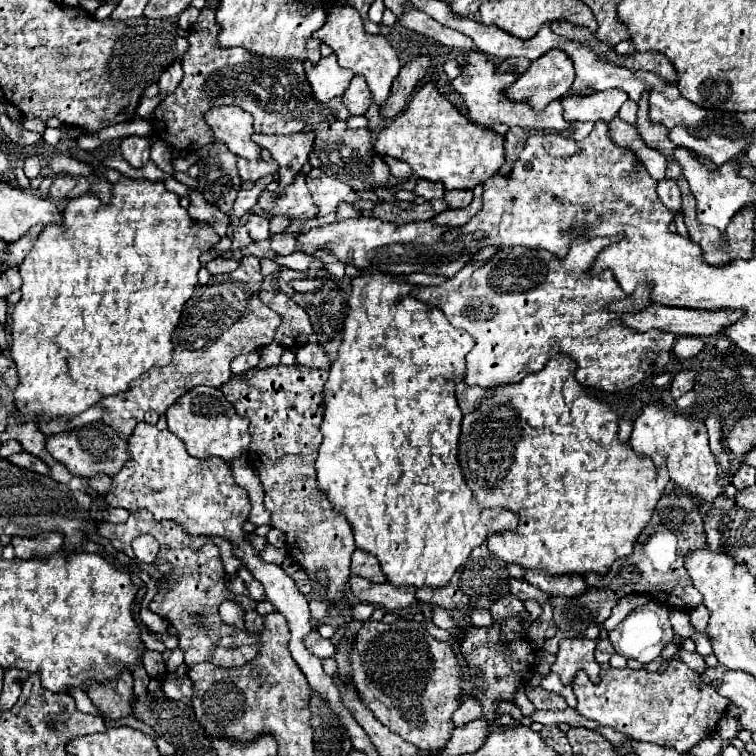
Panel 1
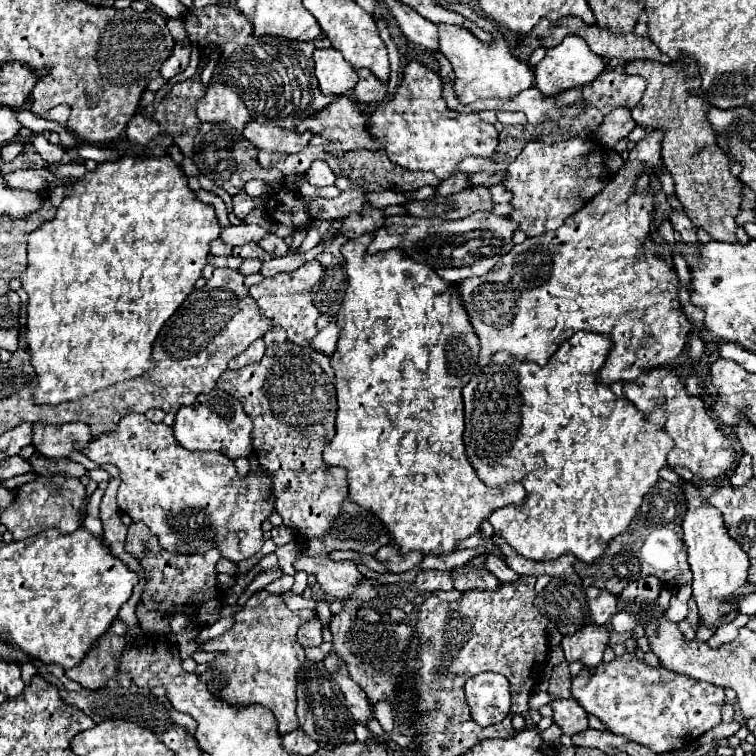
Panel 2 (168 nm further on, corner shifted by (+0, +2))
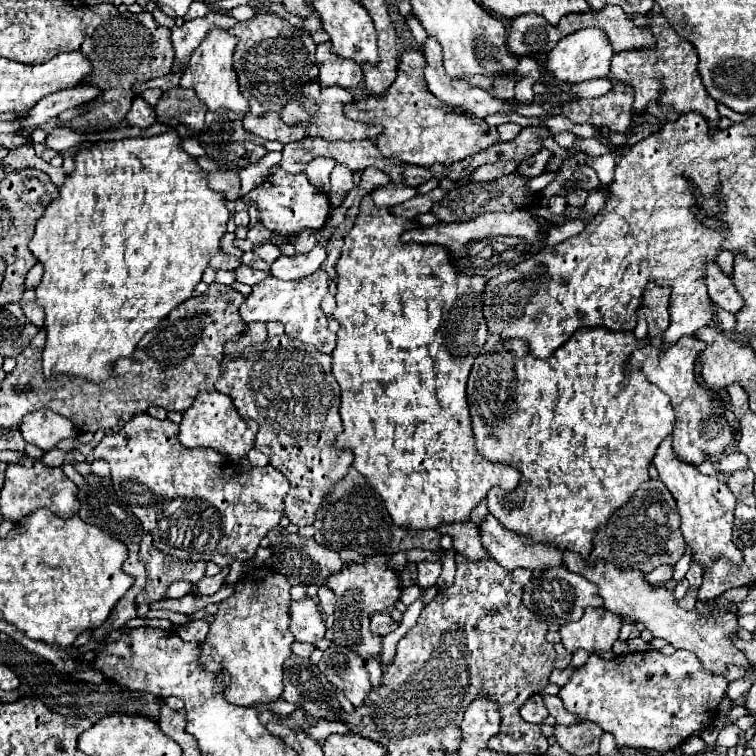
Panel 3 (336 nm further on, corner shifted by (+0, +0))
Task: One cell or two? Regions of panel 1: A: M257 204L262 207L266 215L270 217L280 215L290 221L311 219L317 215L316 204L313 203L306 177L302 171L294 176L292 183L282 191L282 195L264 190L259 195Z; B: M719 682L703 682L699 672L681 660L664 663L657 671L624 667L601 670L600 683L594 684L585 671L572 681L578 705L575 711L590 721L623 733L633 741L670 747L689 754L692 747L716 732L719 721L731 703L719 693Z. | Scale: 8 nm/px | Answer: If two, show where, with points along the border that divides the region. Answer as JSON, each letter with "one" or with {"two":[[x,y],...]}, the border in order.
{"A":"one","B":"one"}

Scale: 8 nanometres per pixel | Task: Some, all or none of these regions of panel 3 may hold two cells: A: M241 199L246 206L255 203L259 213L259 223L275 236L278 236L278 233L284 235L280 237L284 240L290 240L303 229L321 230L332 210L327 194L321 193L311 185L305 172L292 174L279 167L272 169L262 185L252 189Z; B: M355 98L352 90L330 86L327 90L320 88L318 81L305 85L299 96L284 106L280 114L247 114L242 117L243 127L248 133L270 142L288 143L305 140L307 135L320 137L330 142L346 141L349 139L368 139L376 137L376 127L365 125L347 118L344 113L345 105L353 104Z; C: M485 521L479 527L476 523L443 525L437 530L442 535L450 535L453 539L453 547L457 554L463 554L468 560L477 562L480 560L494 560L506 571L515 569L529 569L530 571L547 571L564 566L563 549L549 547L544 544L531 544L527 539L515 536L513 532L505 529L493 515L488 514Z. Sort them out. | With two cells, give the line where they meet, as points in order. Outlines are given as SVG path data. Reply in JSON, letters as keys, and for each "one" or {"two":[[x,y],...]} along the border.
{"A":"one","B":{"two":[[280,114],[279,116],[288,125],[301,123],[308,134]]},"C":{"two":[[479,527],[481,544],[491,559]]}}

